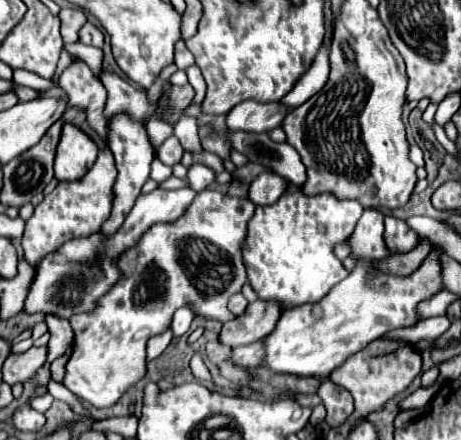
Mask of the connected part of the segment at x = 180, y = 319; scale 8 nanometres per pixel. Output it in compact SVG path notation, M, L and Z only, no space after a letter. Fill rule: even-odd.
M181 307L175 311L173 315L173 321L171 321L171 327L173 327L173 335L175 337L181 337L183 333L189 331L191 327L191 321L195 319L195 313L189 309L189 307Z

